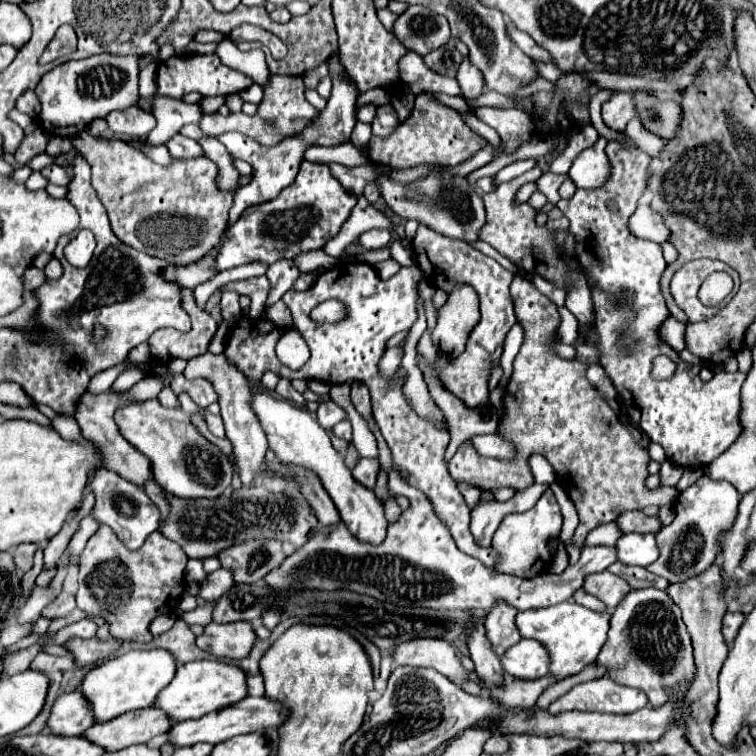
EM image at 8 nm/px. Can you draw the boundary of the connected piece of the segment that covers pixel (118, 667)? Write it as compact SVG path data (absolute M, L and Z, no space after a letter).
M165 649L129 651L125 655L113 657L107 663L91 669L87 673L87 677L83 679L81 691L85 693L85 697L89 697L97 723L103 723L103 721L115 719L127 711L151 707L155 703L159 691L165 685L169 685L169 681L175 677L175 669L177 669L177 661Z

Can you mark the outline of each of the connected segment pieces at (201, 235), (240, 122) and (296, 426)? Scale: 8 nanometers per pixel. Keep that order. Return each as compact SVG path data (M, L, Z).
M79 133L71 143L93 169L91 183L109 213L111 229L117 239L137 251L177 265L199 261L221 241L229 223L235 191L253 179L251 173L241 177L235 189L223 191L217 187L217 166L205 156L157 165L117 137L101 139Z
M271 75L269 85L265 87L265 97L263 97L255 115L227 115L227 117L223 117L223 115L215 115L215 113L205 113L203 119L199 121L199 127L205 135L211 135L211 137L219 137L227 131L239 131L239 133L255 139L257 143L271 147L271 145L277 145L279 141L283 141L285 137L301 133L301 129L305 129L317 113L319 111L311 103L307 103L307 99L303 97L303 79L301 77Z
M265 391L251 393L251 409L257 415L257 419L267 435L269 449L275 451L277 459L315 471L319 475L319 479L323 481L323 487L331 495L333 503L337 505L339 515L345 521L345 525L349 527L349 531L359 541L381 543L385 539L385 529L387 529L387 519L383 515L381 501L377 499L373 489L367 489L353 479L351 469L347 469L347 465L343 463L343 457L333 449L331 437L327 435L325 429L321 429L321 425L317 425L317 421L311 417L311 413L295 407L287 399L277 399Z

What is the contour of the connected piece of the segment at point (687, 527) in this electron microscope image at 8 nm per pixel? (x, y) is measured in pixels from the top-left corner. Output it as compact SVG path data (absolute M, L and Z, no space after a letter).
M707 477L697 479L689 489L677 497L677 515L671 525L663 527L657 533L659 559L653 561L647 571L665 577L669 583L683 583L689 577L695 577L709 569L719 557L719 539L721 533L733 527L737 517L737 505L741 495L727 481L709 481Z

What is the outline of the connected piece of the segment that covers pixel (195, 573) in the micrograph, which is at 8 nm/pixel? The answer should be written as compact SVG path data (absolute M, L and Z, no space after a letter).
M189 559L184 571L185 582L191 581L200 582L201 579L205 579L205 571L203 571L203 560L200 559Z

